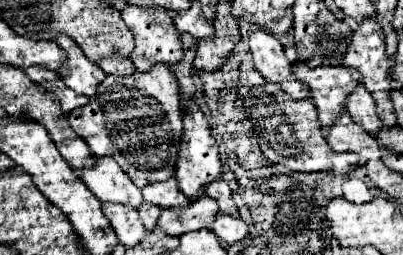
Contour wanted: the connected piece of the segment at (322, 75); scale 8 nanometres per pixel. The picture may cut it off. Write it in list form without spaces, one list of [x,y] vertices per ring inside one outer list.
[[[307,63],[293,65],[295,77],[311,89],[311,99],[319,111],[321,127],[329,129],[341,117],[347,97],[361,85],[361,75],[349,67],[309,67]]]

